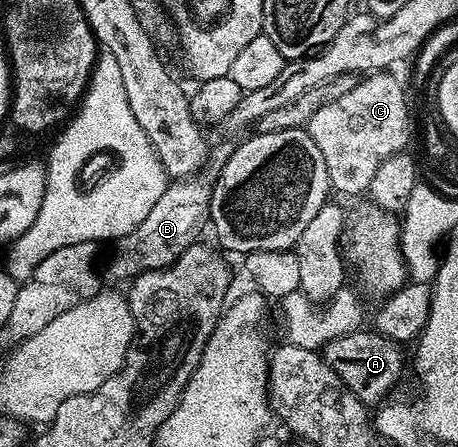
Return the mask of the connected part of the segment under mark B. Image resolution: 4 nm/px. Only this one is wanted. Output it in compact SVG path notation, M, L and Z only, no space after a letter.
M222 141L218 146L214 145L209 150L209 160L195 176L174 179L167 184L164 195L156 199L152 211L140 219L140 223L132 231L128 231L123 237L113 242L114 254L106 265L106 277L110 281L123 281L129 283L135 277L139 277L144 271L156 271L166 269L188 247L199 244L202 232L207 232L210 225L210 204L212 203L212 191L218 181L220 171L224 163L234 153L234 145L231 142Z

